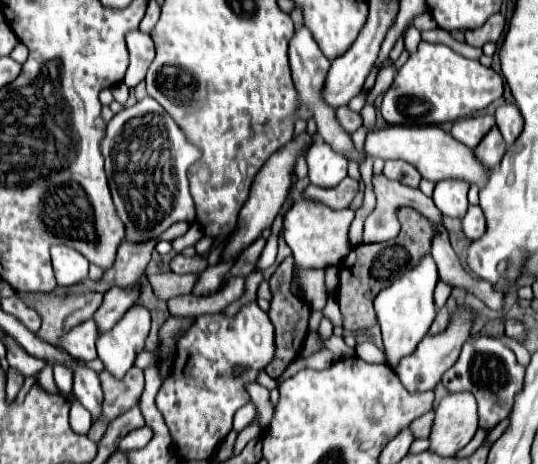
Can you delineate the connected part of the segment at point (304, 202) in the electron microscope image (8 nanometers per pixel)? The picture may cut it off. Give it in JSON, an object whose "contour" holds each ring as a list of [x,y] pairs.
{"contour":[[[300,198],[286,212],[286,218],[284,218],[284,238],[286,238],[288,246],[292,248],[296,266],[326,268],[330,264],[340,264],[352,248],[348,242],[348,228],[350,228],[352,220],[354,220],[352,208],[332,210],[322,202],[316,202],[310,198]]]}

